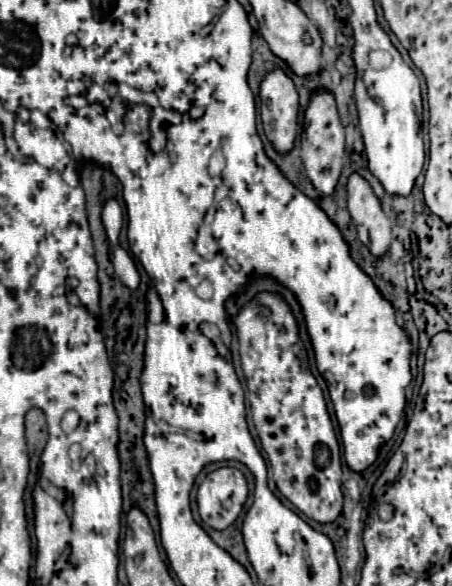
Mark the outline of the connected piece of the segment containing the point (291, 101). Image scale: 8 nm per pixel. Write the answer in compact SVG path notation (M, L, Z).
M279 67L269 69L261 81L259 99L261 121L267 139L279 153L287 153L295 141L299 113L297 89L291 77Z

